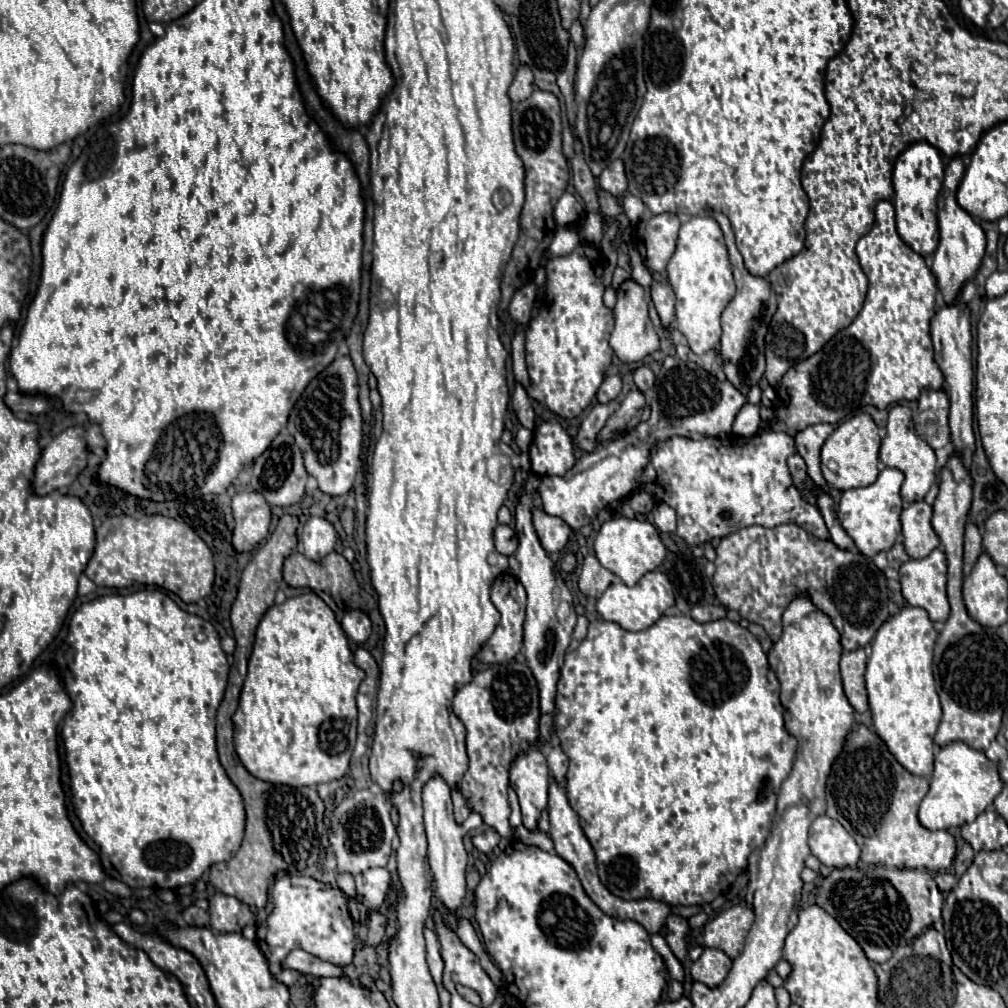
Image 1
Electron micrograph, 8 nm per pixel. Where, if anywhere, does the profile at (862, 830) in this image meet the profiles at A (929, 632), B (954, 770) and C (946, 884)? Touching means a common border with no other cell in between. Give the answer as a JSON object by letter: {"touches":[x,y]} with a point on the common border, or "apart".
{"A":{"touches":[895,757]},"B":{"touches":[918,810]},"C":{"touches":[941,870]}}

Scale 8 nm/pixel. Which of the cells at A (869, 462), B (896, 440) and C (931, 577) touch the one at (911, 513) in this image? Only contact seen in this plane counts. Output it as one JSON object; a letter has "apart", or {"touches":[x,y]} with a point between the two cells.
{"A":"apart","B":{"touches":[915,501]},"C":{"touches":[925,555]}}

